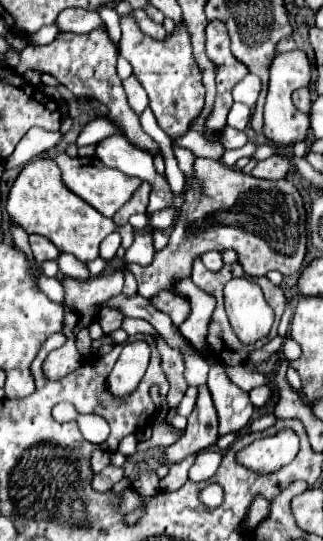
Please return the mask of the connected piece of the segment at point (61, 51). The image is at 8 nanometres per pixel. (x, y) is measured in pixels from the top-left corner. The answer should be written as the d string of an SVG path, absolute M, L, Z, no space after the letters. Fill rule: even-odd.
M100 26L88 34L64 32L48 46L28 46L26 50L20 52L20 66L16 68L16 72L24 74L28 66L38 68L42 72L52 74L60 84L64 84L70 92L74 92L74 96L92 98L92 100L106 104L108 112L110 112L110 120L128 138L128 142L132 142L140 150L146 150L152 156L158 156L160 154L158 142L154 142L142 130L142 126L136 126L136 114L128 106L126 94L122 88L122 80L116 74L116 60L118 60L118 48L110 40L106 26Z

